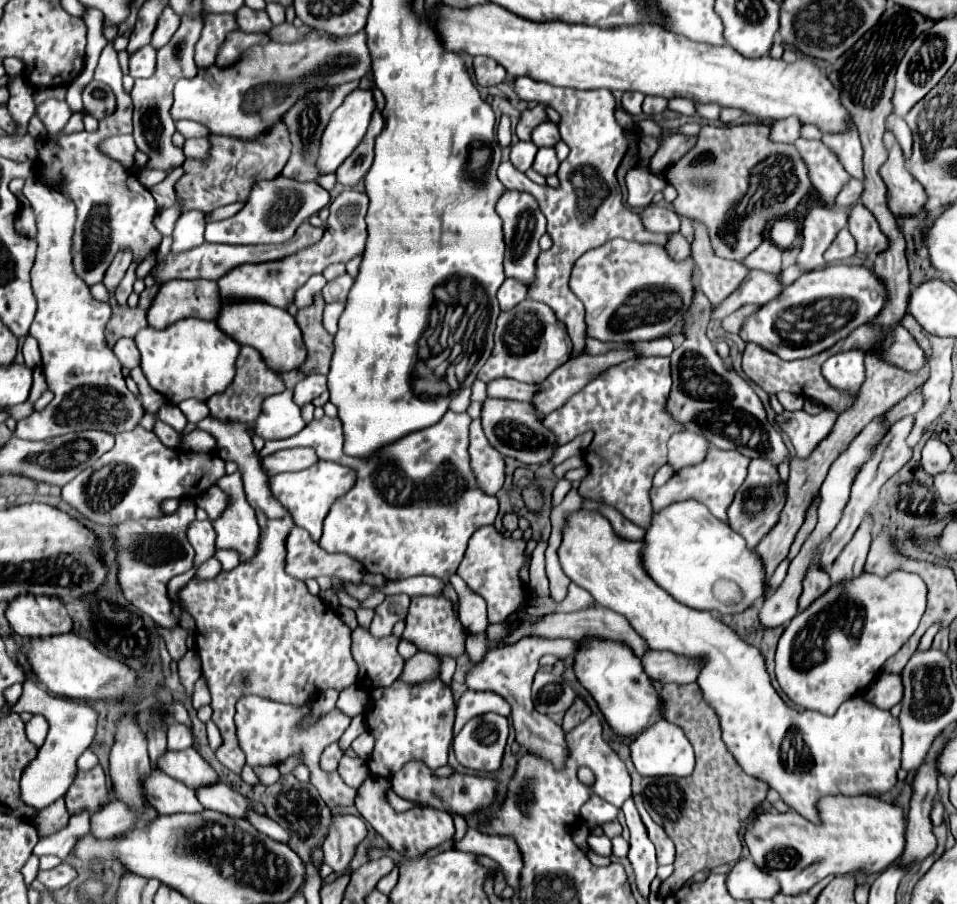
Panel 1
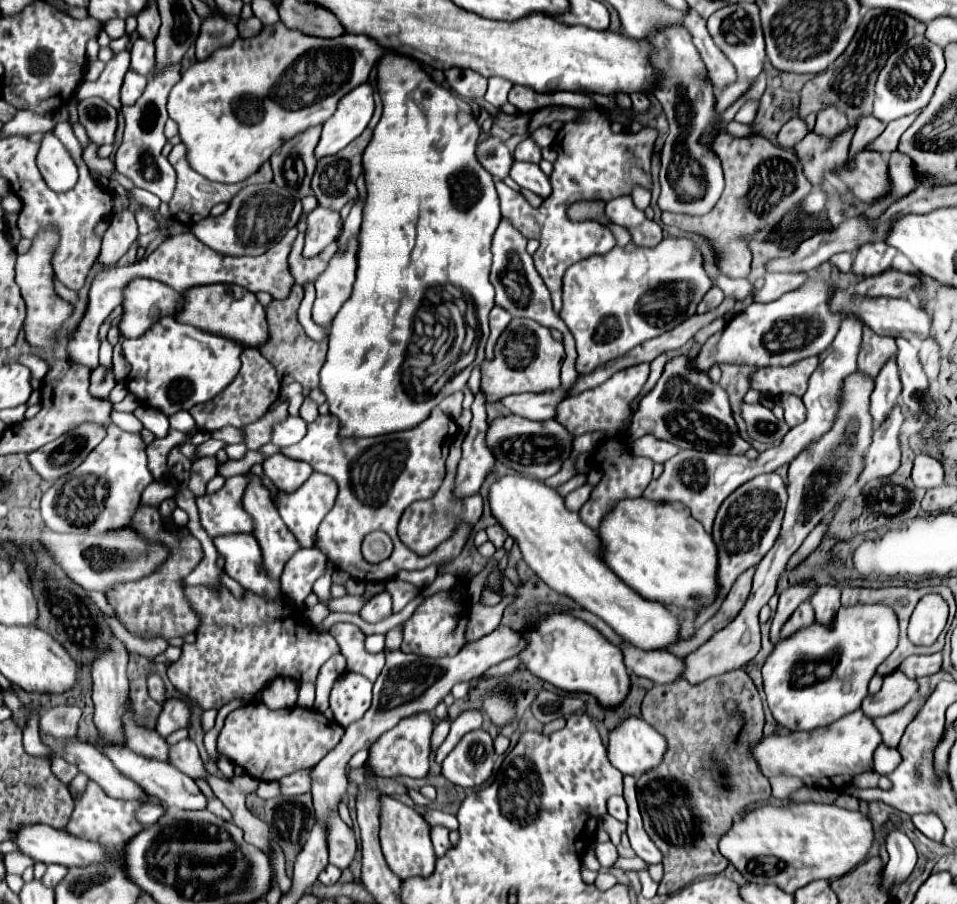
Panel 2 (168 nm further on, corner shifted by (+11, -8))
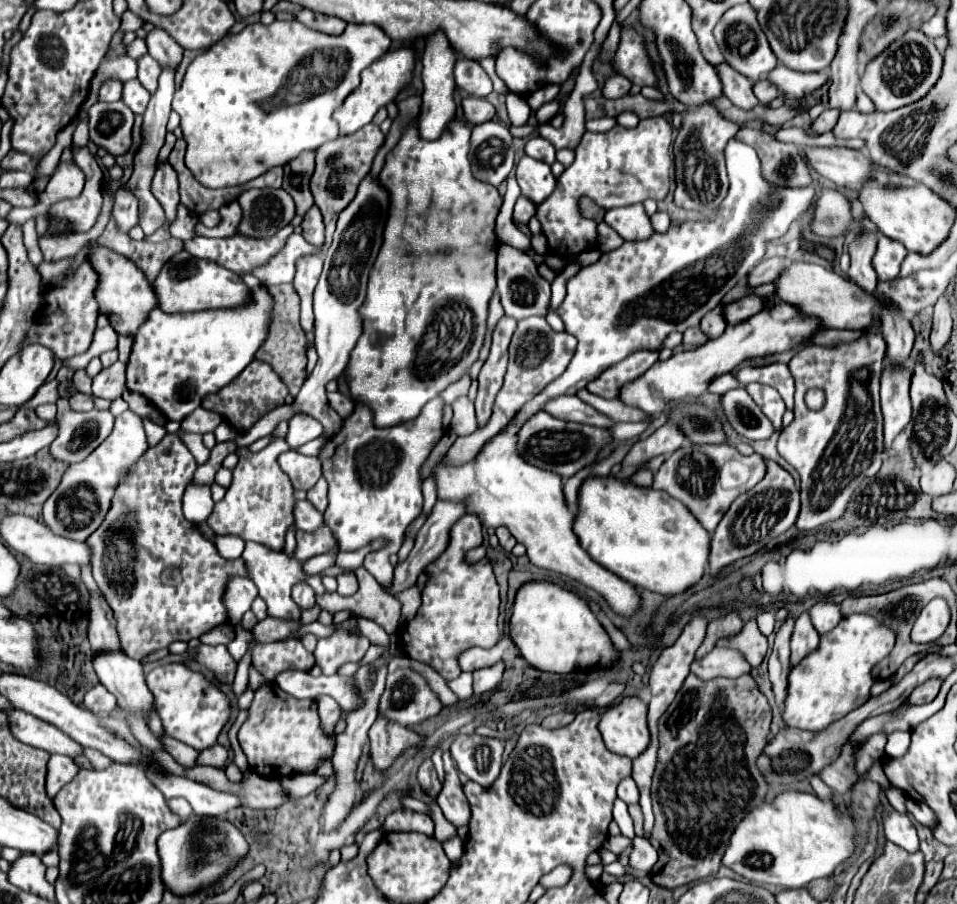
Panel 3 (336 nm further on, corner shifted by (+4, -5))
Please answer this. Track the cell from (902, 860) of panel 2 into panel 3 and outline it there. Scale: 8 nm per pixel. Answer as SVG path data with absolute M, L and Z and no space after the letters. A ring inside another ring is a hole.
M885 805L883 827L885 827L885 837L891 843L899 845L907 853L919 851L919 837L917 837L915 825L907 813L897 813L891 805Z

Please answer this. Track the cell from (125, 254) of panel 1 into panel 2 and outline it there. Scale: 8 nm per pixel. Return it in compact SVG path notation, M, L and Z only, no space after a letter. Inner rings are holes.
M124 210L122 214L112 216L108 230L104 234L104 240L102 240L102 252L98 260L106 266L116 264L136 238L138 238L138 226L130 210Z

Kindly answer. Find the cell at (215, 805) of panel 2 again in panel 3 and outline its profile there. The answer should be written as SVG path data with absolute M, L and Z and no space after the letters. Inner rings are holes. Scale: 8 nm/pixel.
M161 737L161 741L163 741L163 745L165 745L165 751L167 751L169 755L173 755L173 759L179 761L181 767L183 767L183 765L185 765L187 769L197 767L197 757L199 757L201 751L189 747L189 745L183 743L183 741L171 739L171 737Z

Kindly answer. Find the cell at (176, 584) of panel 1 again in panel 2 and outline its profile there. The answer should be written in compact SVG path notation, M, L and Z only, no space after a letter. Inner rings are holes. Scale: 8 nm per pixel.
M194 514L194 536L200 540L202 548L204 548L204 558L202 562L194 568L192 574L186 576L186 584L204 584L204 586L214 586L214 588L222 588L222 582L220 582L220 574L222 570L216 566L216 558L218 558L218 552L216 552L216 546L212 542L212 538L204 532L204 528L200 528L200 520L198 520L198 514Z

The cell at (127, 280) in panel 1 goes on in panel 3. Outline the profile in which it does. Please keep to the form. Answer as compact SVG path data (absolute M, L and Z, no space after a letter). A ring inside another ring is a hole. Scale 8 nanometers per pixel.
M117 361L93 377L93 393L105 399L117 399L125 391L125 363Z

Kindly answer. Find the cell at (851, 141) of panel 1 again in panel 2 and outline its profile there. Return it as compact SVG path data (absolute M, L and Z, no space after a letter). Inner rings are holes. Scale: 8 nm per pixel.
M828 104L828 108L822 108L818 112L814 132L822 134L822 136L834 136L834 134L842 132L846 126L848 126L848 120L846 120L844 112L840 112L838 108L832 108L832 104Z

